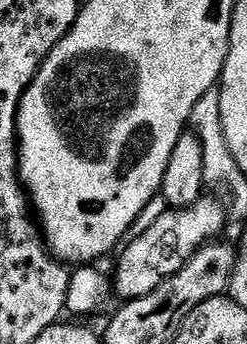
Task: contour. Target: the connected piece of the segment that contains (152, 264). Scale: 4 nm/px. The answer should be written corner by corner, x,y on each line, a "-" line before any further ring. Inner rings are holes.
203,195
200,200
187,209
167,210
157,219
155,225
145,234
134,238
125,251
114,274
113,286
116,296
122,300
133,300
162,288
165,279
175,277
193,258
227,226
227,211
218,198

